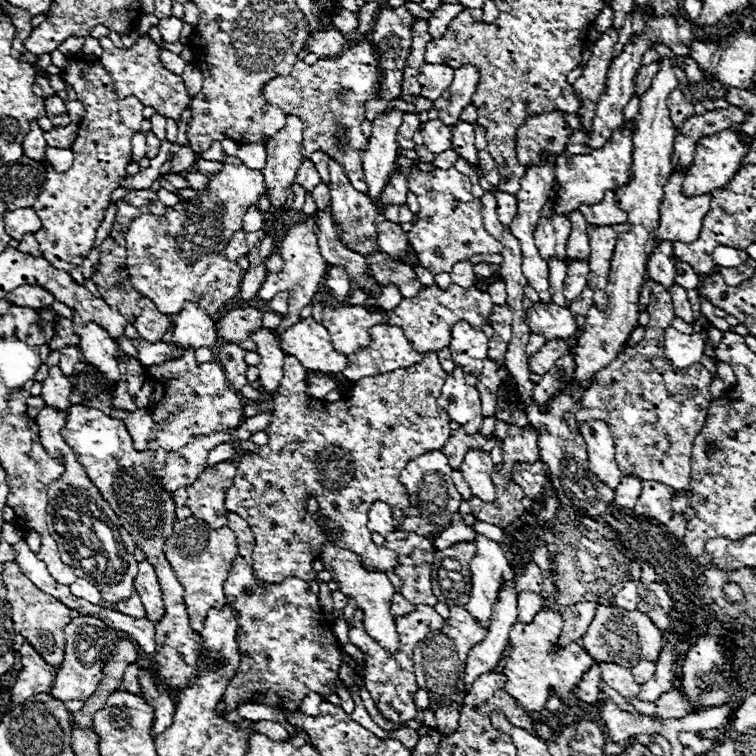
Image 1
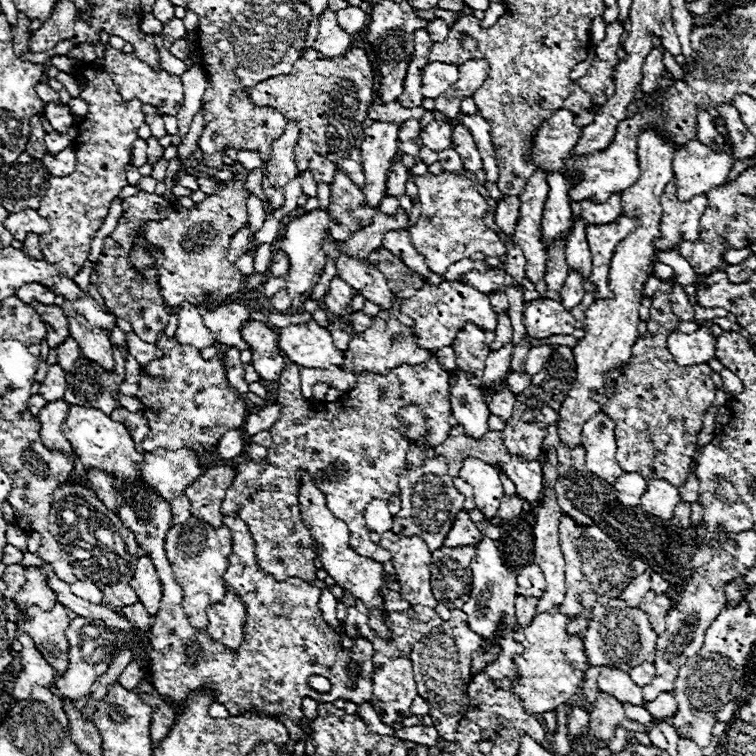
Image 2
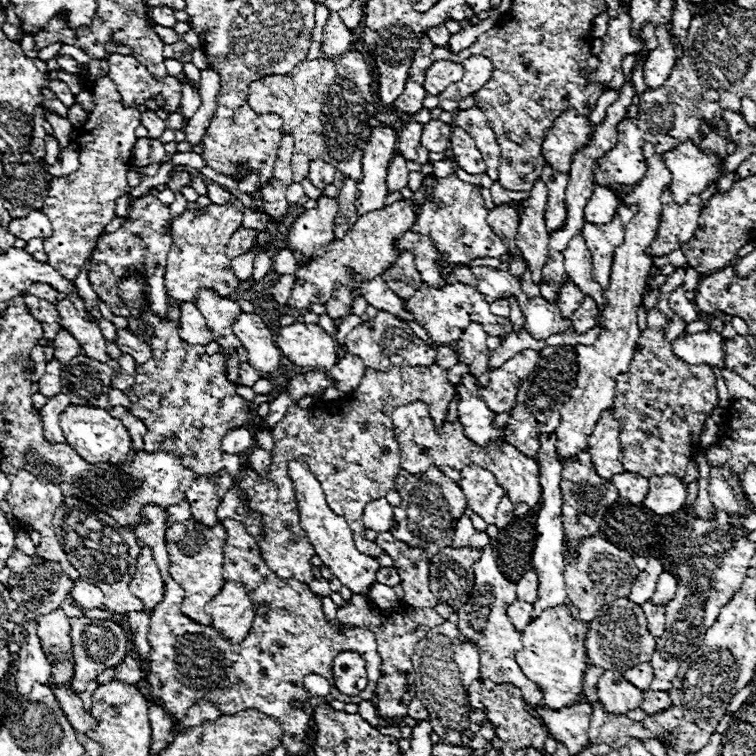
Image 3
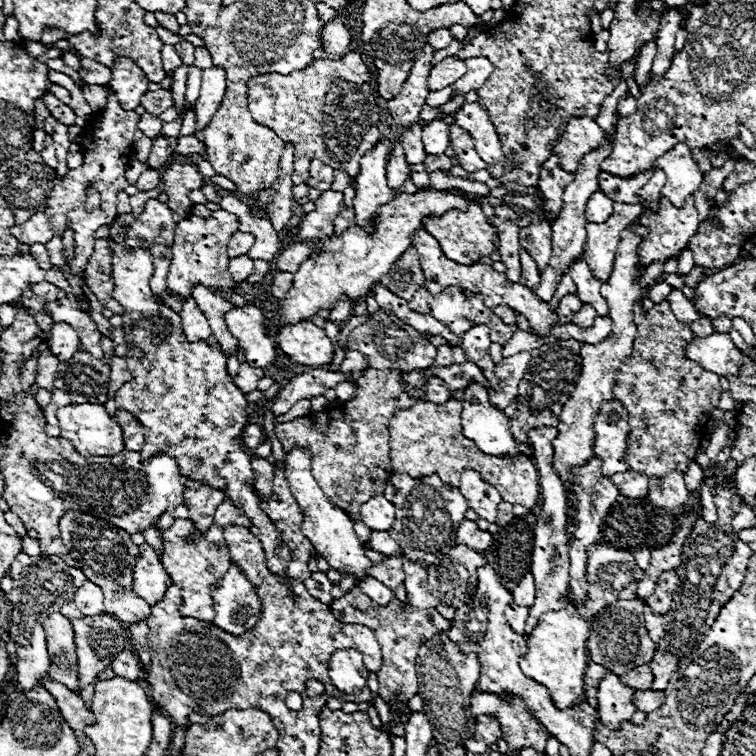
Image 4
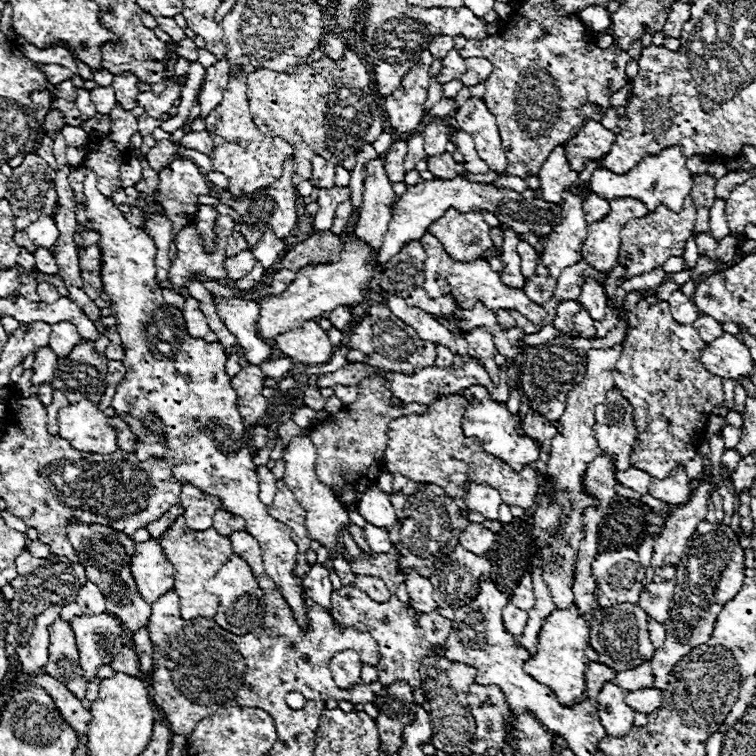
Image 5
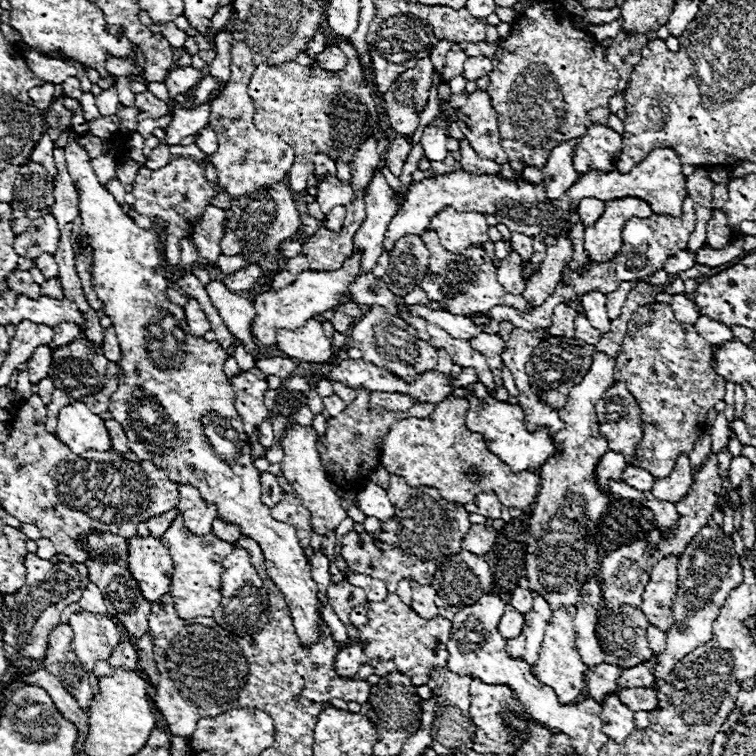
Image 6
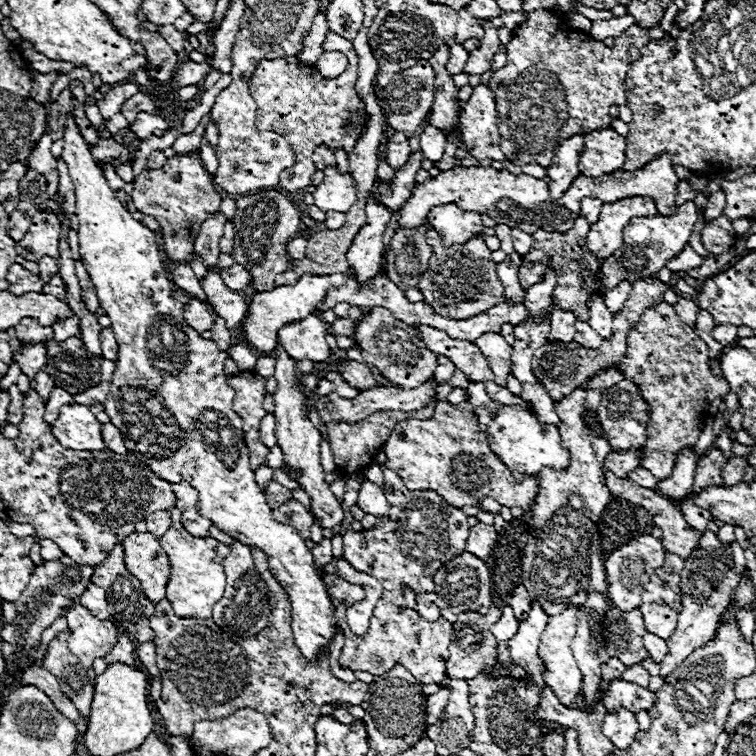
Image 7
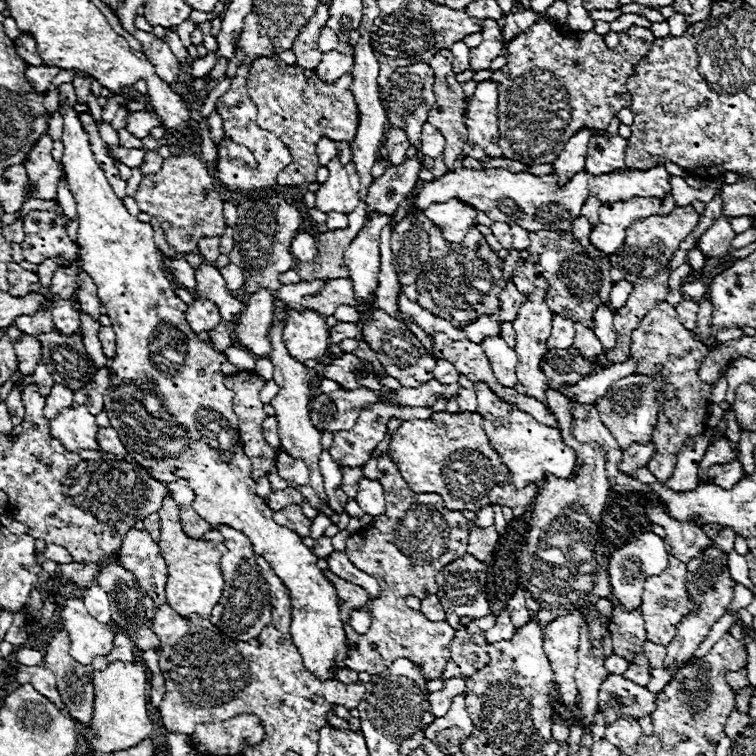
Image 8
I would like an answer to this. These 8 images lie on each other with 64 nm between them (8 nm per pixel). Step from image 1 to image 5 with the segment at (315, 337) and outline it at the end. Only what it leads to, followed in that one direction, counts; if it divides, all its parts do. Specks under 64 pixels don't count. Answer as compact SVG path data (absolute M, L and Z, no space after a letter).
M314 320L304 322L300 328L278 334L274 344L288 358L302 364L326 364L332 358L332 342Z

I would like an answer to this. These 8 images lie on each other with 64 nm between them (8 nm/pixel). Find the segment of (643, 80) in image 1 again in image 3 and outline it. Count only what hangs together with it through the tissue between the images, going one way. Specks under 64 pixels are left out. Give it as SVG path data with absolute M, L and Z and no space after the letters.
M662 26L656 30L656 38L658 38L658 48L650 50L646 64L644 64L644 80L648 88L658 88L664 84L664 80L670 76L670 70L676 62L676 54L674 54L674 44L670 40L668 28Z

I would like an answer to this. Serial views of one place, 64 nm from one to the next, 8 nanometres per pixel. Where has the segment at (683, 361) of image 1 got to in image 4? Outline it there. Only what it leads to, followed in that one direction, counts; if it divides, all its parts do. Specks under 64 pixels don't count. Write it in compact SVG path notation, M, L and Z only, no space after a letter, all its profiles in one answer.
M714 332L706 338L694 338L686 346L686 356L718 376L726 376L726 374L738 376L742 362L740 350L734 346L728 334L720 334L720 332Z

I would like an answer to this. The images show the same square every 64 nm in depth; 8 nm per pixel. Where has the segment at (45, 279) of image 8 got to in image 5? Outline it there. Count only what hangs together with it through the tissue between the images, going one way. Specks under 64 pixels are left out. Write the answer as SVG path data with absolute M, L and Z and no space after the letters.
M46 248L34 250L34 258L36 258L36 268L42 274L58 274L58 266L54 262L54 256Z

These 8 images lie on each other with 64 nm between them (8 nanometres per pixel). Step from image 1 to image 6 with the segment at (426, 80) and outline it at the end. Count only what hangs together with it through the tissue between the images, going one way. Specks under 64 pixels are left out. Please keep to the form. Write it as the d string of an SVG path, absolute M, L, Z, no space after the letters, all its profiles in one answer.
M452 44L450 52L448 52L448 56L446 56L446 64L444 64L444 68L442 68L444 80L452 80L452 78L460 76L460 74L464 72L464 60L466 60L466 58L468 58L468 56L464 54L464 50L458 48L458 44Z

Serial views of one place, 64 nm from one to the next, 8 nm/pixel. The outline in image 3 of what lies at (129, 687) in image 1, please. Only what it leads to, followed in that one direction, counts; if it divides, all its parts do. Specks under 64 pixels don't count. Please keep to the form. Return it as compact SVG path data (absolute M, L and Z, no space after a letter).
M126 656L116 668L118 668L116 678L122 680L124 684L136 686L136 684L144 678L144 672L142 672L142 668L140 668L140 662L138 662L136 658L132 658L132 656Z

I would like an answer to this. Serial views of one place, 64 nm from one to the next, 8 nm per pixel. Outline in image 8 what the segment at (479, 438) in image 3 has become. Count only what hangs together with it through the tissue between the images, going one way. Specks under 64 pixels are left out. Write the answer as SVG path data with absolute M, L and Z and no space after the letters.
M482 382L474 384L474 392L478 400L476 412L484 418L484 430L488 434L490 446L502 456L502 462L510 468L516 488L522 488L530 482L540 486L546 474L562 478L574 474L576 454L570 446L562 442L562 436L556 428L536 422L530 414L518 410L514 404L502 404L502 400L498 400L498 396L494 396L490 388L486 388L486 384Z

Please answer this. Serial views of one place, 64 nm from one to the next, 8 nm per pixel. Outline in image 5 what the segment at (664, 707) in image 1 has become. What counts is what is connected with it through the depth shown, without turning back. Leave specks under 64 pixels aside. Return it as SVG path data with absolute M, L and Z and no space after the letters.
M642 688L642 690L634 690L626 694L626 704L630 704L636 712L654 712L660 708L662 704L662 692L658 692L656 688Z

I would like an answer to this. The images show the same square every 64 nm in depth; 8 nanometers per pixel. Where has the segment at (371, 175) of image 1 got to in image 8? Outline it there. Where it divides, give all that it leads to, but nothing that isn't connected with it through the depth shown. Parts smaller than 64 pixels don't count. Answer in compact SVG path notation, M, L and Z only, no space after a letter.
M370 212L368 220L366 220L366 224L362 228L362 232L358 232L358 236L354 238L354 242L346 250L346 268L350 270L350 280L354 284L354 292L362 300L370 298L370 294L378 286L378 272L380 272L380 232L388 224L388 220L390 220L390 216L384 216L384 214L378 214L378 212Z

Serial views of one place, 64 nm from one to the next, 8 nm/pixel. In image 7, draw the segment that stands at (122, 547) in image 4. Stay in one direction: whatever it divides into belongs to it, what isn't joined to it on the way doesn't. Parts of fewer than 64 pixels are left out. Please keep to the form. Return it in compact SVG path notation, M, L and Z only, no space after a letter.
M118 542L108 554L106 560L98 566L94 566L94 574L92 574L92 582L98 584L102 590L106 590L106 600L108 600L108 608L110 614L114 616L114 620L120 622L120 626L130 632L130 636L136 642L146 642L146 640L154 640L154 632L148 626L148 618L154 614L154 604L150 600L146 600L140 582L126 570L124 564L124 548L122 542Z

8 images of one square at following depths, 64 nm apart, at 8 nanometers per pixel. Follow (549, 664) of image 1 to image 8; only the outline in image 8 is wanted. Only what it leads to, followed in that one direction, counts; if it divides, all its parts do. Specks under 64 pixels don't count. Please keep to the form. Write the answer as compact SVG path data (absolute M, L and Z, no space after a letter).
M574 610L566 616L558 616L558 620L552 620L544 628L544 652L550 660L554 682L560 688L562 702L574 704L578 698L578 688L574 680L574 672L578 668L578 624L580 624L580 612Z

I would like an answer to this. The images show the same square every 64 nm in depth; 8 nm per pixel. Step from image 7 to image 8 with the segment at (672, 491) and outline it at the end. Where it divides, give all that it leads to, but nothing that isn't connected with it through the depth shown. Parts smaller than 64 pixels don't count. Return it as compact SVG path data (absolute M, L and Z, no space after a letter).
M712 428L706 430L702 436L688 440L686 448L682 448L682 452L678 452L676 456L676 468L672 478L666 480L664 486L672 488L674 492L692 492L694 488L698 488L698 466L700 466L702 454L714 440L716 436Z

